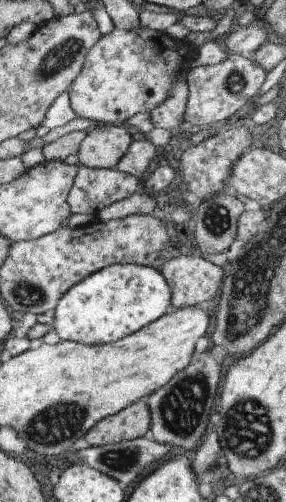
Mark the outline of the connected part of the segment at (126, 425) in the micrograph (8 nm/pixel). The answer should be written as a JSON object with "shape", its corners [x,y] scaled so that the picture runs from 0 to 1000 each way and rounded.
{"shape":[[[490,797],[406,825],[364,831],[315,851],[290,873],[311,888],[364,888],[517,869],[521,855],[517,811],[507,797]]]}

